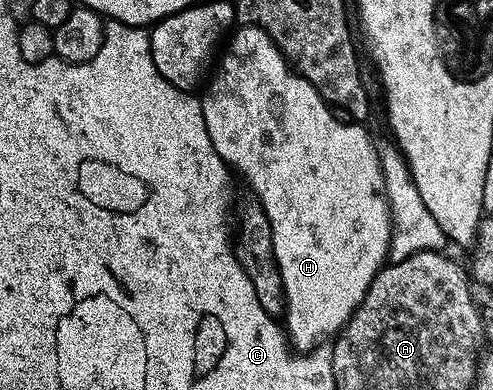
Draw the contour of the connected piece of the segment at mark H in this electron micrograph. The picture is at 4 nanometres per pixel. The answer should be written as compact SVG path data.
M241 25L236 28L228 36L227 44L229 43L229 48L225 51L225 56L220 59L216 64L215 70L212 72L211 78L208 80L209 88L206 89L205 95L202 94L200 96L201 108L203 109L203 121L207 125L207 133L211 137L211 145L215 145L215 153L219 153L219 157L223 162L226 163L234 172L237 171L242 175L243 178L249 182L249 187L252 194L255 196L258 203L260 203L261 207L267 213L267 221L271 221L271 237L273 238L273 244L275 245L275 261L277 262L277 272L281 275L281 288L285 291L285 310L283 312L283 327L287 332L287 339L290 344L298 352L301 353L309 353L313 350L313 348L324 344L326 341L332 340L334 337L340 335L341 330L349 324L349 319L355 313L355 309L359 309L359 305L363 301L363 297L367 297L367 289L371 285L371 281L375 281L375 277L379 272L381 272L382 267L386 266L387 260L390 258L390 243L392 241L392 233L393 233L393 218L390 215L389 202L385 198L385 189L384 189L384 175L381 172L379 157L376 155L376 145L374 143L374 136L372 134L368 135L367 132L364 131L363 128L360 127L360 122L357 121L346 121L330 104L326 103L325 98L319 94L319 92L315 89L315 85L311 85L311 81L307 81L305 78L299 74L299 72L293 70L292 67L289 66L289 60L285 58L284 55L281 54L279 48L275 45L275 41L271 41L271 37L268 35L266 31L261 27L254 27L252 25Z

